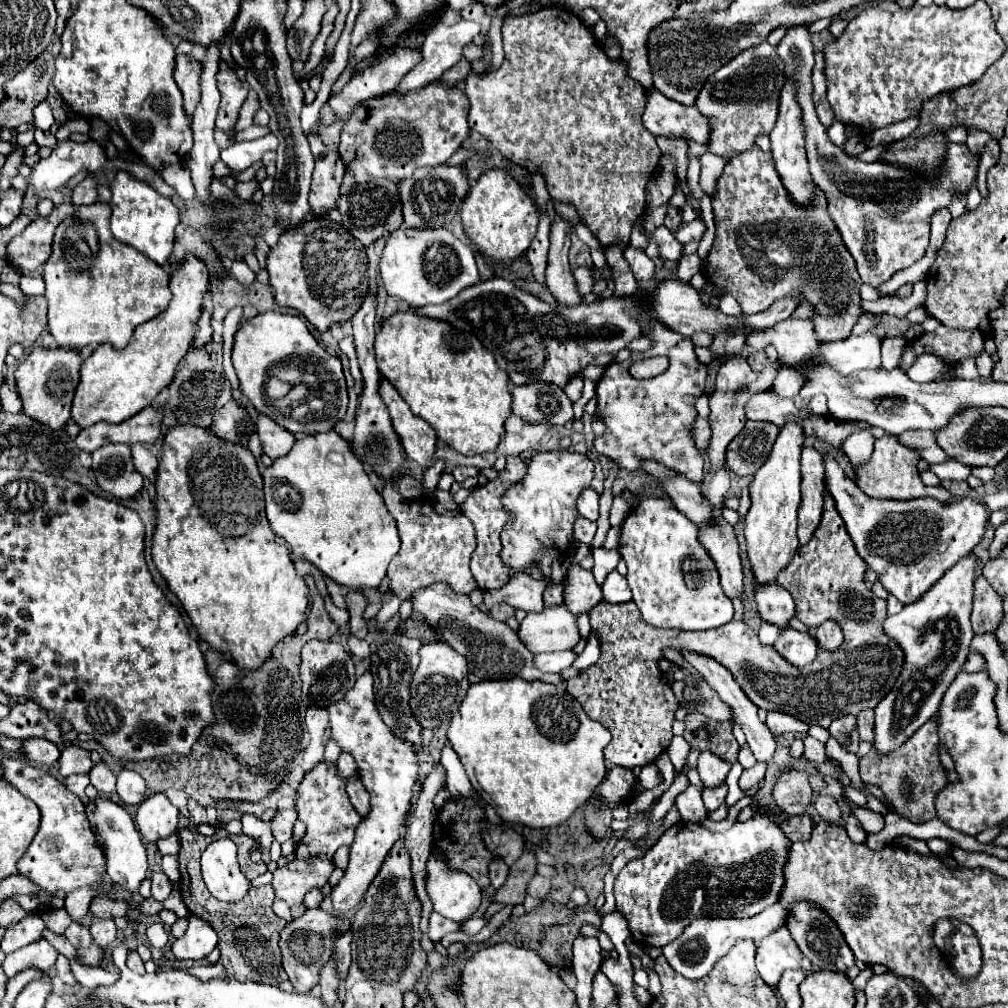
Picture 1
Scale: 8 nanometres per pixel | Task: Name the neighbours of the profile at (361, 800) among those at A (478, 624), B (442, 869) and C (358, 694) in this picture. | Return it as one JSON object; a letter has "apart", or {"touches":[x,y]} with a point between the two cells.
{"A":"apart","B":"apart","C":{"touches":[368,793]}}

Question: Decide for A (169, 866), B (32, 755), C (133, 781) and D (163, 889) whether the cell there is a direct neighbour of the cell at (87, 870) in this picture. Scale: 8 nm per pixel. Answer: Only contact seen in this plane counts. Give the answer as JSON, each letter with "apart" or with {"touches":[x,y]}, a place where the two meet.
{"A":"apart","B":{"touches":[32,762]},"C":"apart","D":"apart"}

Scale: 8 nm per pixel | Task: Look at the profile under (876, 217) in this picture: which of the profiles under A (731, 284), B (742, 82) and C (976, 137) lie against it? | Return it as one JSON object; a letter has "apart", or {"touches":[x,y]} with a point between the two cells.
{"A":{"touches":[840,231]},"B":{"touches":[781,60]},"C":{"touches":[971,151]}}

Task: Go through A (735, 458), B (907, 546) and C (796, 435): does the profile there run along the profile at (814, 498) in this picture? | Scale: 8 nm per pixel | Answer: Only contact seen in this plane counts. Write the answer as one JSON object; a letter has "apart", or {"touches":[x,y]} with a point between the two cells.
{"A":"apart","B":{"touches":[823,472]},"C":{"touches":[800,497]}}

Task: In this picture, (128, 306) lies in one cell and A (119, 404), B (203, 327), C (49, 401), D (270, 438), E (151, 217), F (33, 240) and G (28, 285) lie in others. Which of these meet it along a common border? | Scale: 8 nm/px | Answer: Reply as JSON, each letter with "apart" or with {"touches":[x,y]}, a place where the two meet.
{"A":{"touches":[143,323]},"B":"apart","C":{"touches":[68,348]},"D":"apart","E":{"touches":[125,243]},"F":{"touches":[53,236]},"G":{"touches":[44,283]}}

